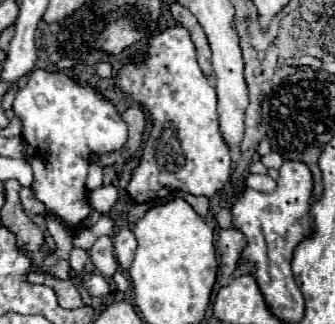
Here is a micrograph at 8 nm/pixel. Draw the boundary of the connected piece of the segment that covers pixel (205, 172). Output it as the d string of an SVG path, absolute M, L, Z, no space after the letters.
M175 25L161 31L149 41L145 53L121 65L117 79L121 93L143 105L153 121L141 161L127 185L129 197L135 203L147 203L175 189L213 197L231 177L231 155L219 131L215 87L197 63L187 29Z

